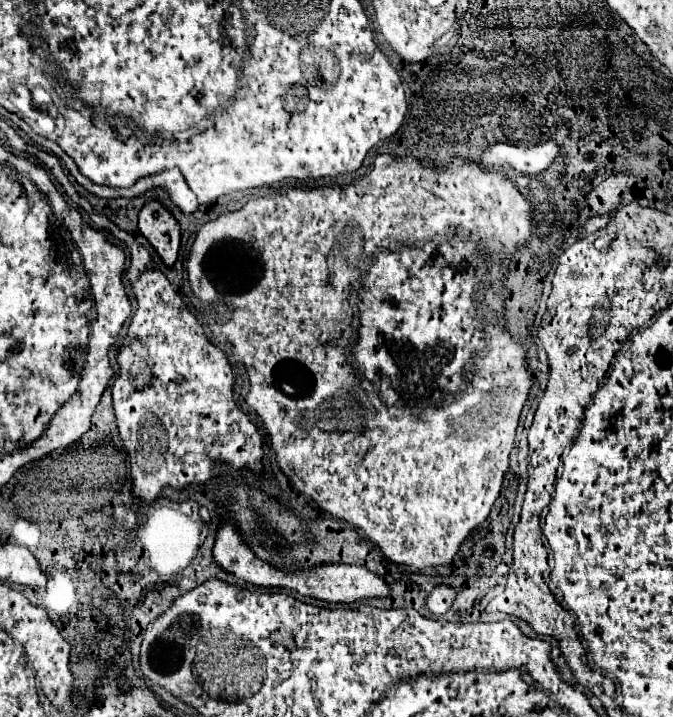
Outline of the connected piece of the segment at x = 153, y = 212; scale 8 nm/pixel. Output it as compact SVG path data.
M150 200L140 210L138 230L152 244L166 266L172 266L176 262L180 248L180 226L160 202Z

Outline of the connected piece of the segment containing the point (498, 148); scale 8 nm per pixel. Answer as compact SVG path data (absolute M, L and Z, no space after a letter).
M494 142L484 150L480 164L486 168L512 166L516 172L530 176L546 170L560 154L562 154L562 148L556 142L544 142L534 148Z

